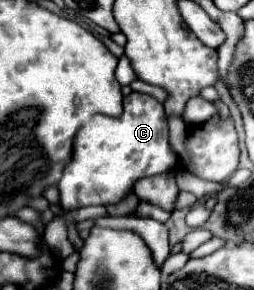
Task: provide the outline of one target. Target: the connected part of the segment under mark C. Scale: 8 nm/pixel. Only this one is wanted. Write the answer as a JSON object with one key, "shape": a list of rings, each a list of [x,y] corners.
{"shape":[[[132,91],[124,97],[124,113],[120,117],[94,115],[78,129],[72,161],[58,183],[60,207],[76,209],[118,203],[138,179],[174,171],[176,163],[178,159],[168,145],[164,105],[150,95]]]}

